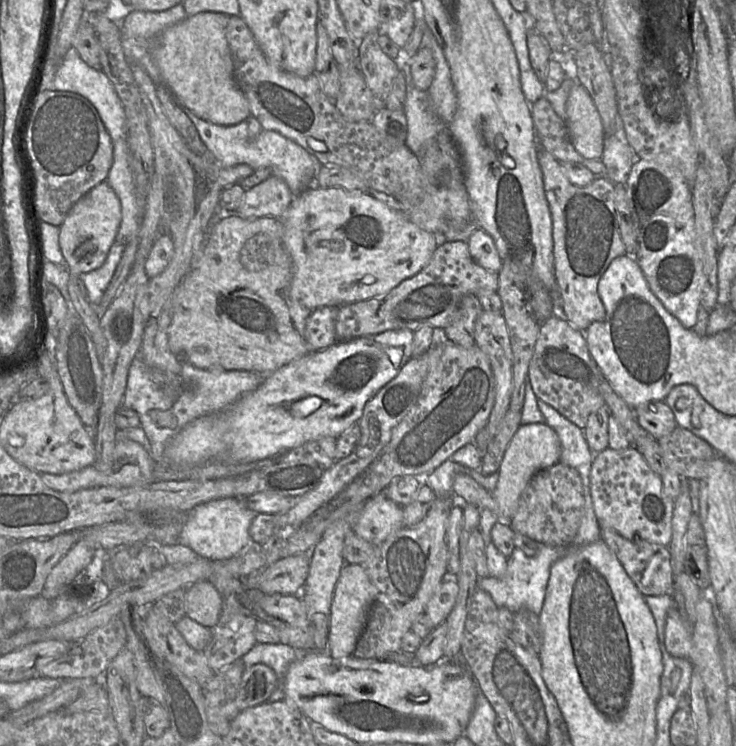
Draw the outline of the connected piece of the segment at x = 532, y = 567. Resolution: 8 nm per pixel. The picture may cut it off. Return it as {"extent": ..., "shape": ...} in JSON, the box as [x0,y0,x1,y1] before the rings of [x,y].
{"extent":[477,543,568,615],"shape":[[[538,543],[537,553],[528,557],[515,546],[512,554],[507,558],[505,573],[499,577],[479,577],[477,587],[487,592],[498,608],[506,607],[513,613],[527,609],[539,615],[543,607],[550,568],[556,560],[565,556],[567,551],[568,547],[555,547]]]}

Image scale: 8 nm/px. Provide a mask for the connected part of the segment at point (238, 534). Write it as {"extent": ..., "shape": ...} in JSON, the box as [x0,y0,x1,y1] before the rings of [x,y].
{"extent":[178,498,256,560],"shape":[[[220,498],[201,503],[187,512],[178,543],[205,559],[220,560],[233,557],[244,552],[250,545],[249,527],[256,514],[238,498]]]}

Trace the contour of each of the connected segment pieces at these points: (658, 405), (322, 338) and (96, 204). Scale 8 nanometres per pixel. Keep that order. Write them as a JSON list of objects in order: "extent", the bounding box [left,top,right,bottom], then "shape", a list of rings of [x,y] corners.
[{"extent":[633,401,677,439],"shape":[[[652,401],[633,409],[637,423],[656,439],[671,433],[677,423],[670,407],[664,401]]]},{"extent":[305,306,340,352],"shape":[[[324,306],[312,310],[305,329],[305,339],[311,352],[326,349],[336,343],[336,319],[340,306]]]},{"extent":[59,181,120,275],"shape":[[[106,181],[93,187],[72,206],[59,226],[59,247],[72,275],[88,273],[104,263],[120,222],[120,201]]]}]

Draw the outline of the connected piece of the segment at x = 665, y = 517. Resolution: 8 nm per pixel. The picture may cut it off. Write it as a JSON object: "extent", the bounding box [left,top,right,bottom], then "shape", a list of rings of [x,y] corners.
{"extent":[590,446,675,547],"shape":[[[635,446],[624,450],[606,448],[594,454],[590,470],[590,494],[600,529],[610,528],[629,540],[645,540],[668,547],[672,537],[671,520],[675,500],[663,492],[661,476],[650,469]]]}

